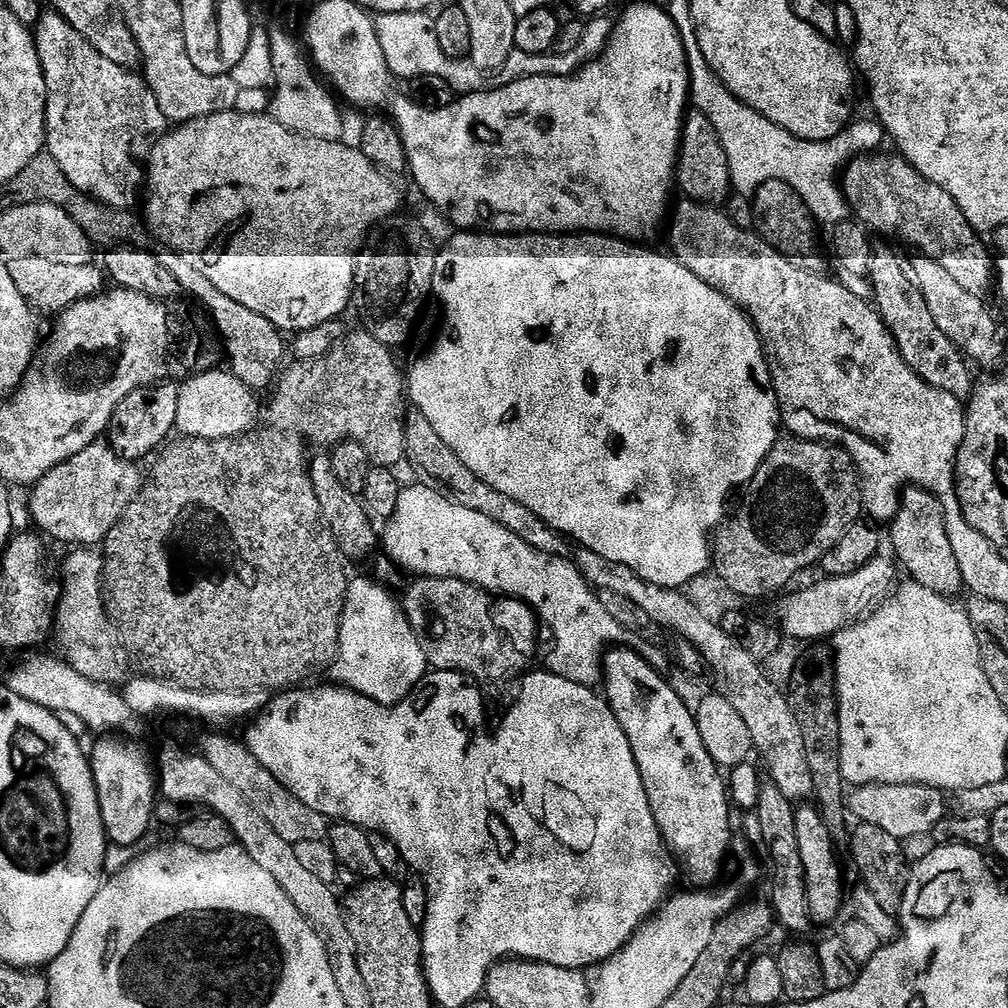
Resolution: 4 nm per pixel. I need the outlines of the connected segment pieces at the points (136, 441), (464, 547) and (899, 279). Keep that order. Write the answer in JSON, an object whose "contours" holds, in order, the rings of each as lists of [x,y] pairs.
{"contours":[[[[161,382],[151,388],[134,390],[116,407],[112,421],[108,423],[106,440],[121,460],[137,462],[143,456],[151,457],[169,439],[167,436],[173,435],[178,412],[177,391],[175,383]]],[[[418,482],[413,483],[413,488],[401,487],[397,509],[394,510],[393,516],[382,532],[382,548],[388,551],[388,556],[394,563],[401,564],[408,572],[413,572],[413,577],[433,580],[458,578],[484,589],[485,592],[527,604],[542,621],[543,627],[545,624],[556,635],[556,649],[552,652],[552,664],[550,664],[551,672],[570,682],[596,686],[596,683],[601,683],[602,680],[602,665],[606,653],[613,646],[627,645],[627,640],[630,640],[629,634],[624,632],[622,626],[614,622],[606,612],[599,595],[592,585],[586,582],[586,578],[582,578],[582,574],[571,559],[548,556],[536,548],[525,547],[524,553],[520,556],[520,564],[512,565],[513,540],[506,526],[498,526],[498,522],[493,522],[492,519],[485,518],[483,514],[478,514],[474,510],[466,510],[466,506],[458,506],[442,498],[442,494]]],[[[879,241],[873,245],[868,282],[870,294],[872,292],[874,296],[873,305],[883,318],[884,324],[891,330],[896,346],[907,365],[928,385],[954,394],[961,400],[967,399],[974,390],[967,359],[936,325],[924,296],[909,276],[903,262],[901,264],[899,258]]]]}

